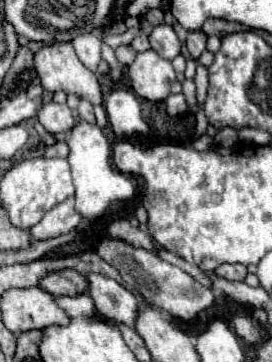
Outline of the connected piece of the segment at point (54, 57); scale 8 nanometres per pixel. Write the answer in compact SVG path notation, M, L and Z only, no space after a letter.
M71 42L47 46L35 54L35 70L47 92L63 90L91 104L101 104L97 76L81 64Z

